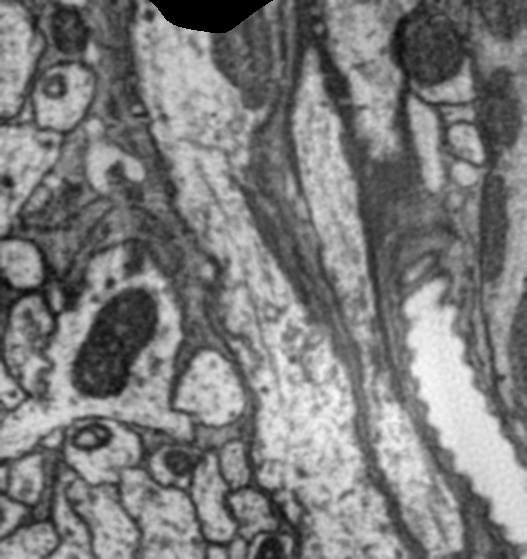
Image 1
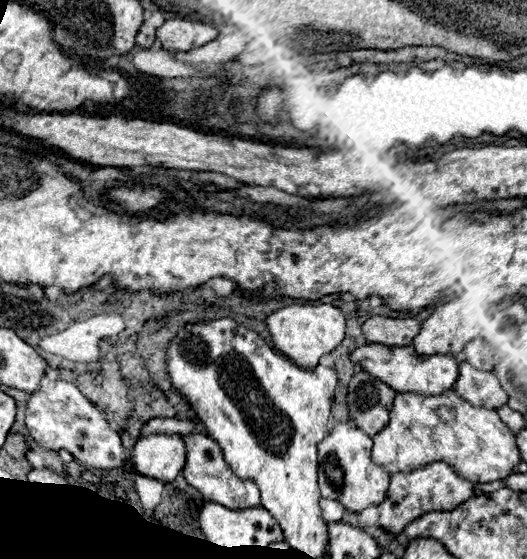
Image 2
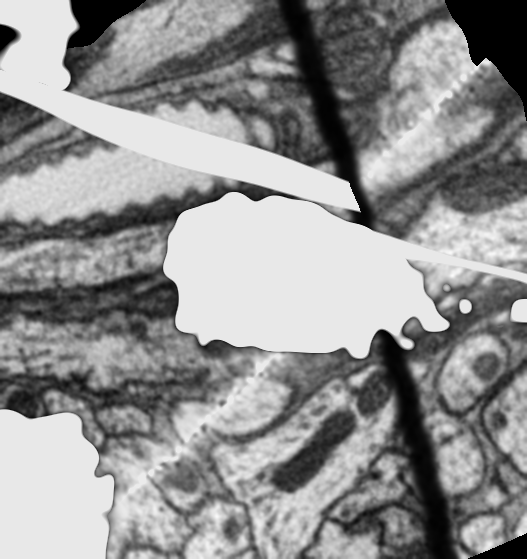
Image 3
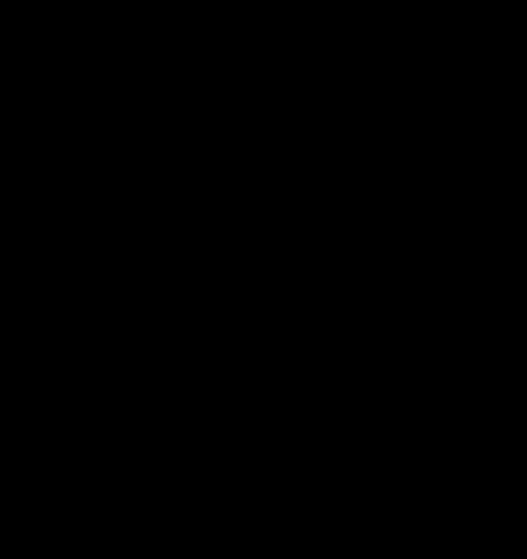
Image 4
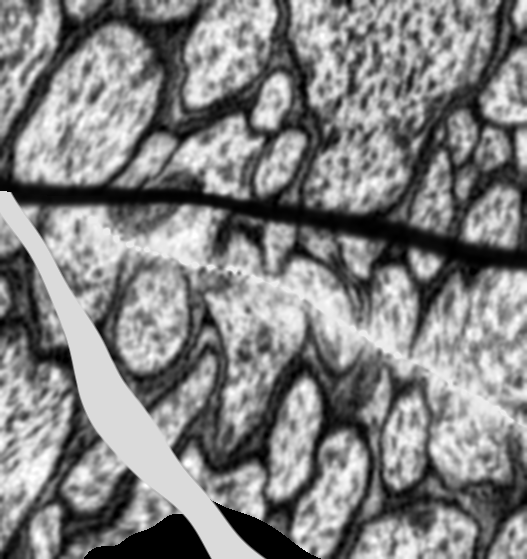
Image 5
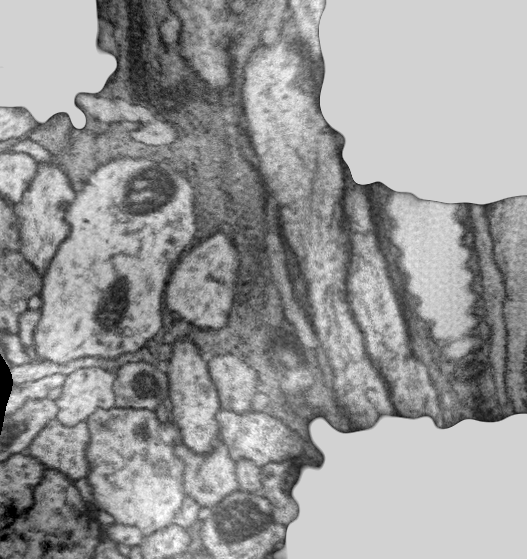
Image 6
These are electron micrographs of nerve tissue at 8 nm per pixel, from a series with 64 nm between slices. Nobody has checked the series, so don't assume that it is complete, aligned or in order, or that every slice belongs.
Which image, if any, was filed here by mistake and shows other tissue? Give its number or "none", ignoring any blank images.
5

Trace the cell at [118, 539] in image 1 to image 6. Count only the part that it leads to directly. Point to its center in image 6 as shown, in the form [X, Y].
[60, 448]

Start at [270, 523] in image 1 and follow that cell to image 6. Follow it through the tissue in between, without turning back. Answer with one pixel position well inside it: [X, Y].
[259, 438]

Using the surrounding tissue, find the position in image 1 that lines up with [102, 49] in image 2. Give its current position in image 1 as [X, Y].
[412, 74]

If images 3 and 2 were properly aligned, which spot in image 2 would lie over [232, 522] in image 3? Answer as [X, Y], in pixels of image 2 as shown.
[333, 461]

